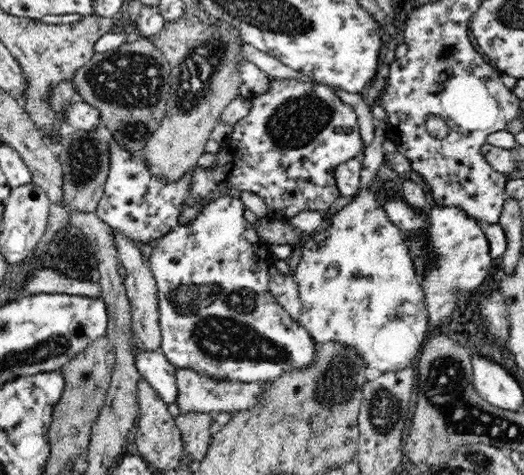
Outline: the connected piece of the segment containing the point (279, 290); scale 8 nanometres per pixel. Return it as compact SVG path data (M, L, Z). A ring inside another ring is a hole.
M276 259L269 268L270 280L268 288L274 299L278 301L298 321L299 307L301 306L297 282L290 274L290 267L286 261Z

